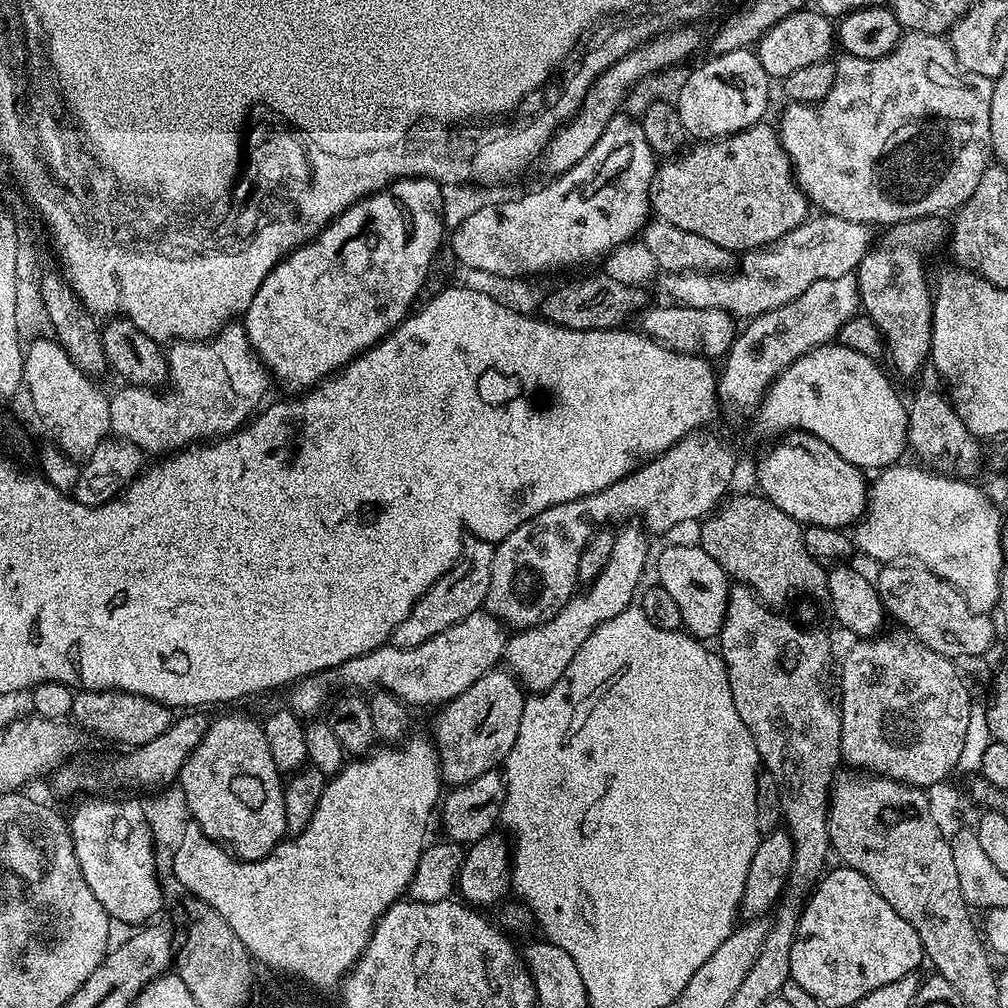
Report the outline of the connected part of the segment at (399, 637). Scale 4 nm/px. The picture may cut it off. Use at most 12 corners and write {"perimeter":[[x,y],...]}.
{"perimeter":[[465,539],[460,559],[392,632],[422,646],[481,611],[495,553]]}

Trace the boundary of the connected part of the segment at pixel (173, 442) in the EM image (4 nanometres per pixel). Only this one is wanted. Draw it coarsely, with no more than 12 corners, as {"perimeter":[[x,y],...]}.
{"perimeter":[[243,323],[166,352],[120,386],[108,430],[141,453],[229,436],[270,377]]}

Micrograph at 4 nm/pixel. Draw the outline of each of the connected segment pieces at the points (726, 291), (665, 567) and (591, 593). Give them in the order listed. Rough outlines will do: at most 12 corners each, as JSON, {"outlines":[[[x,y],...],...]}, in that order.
{"outlines":[[[816,214],[740,272],[666,272],[682,308],[755,318],[853,275],[868,224]],[[695,543],[655,557],[683,627],[719,637],[730,578]],[[621,527],[606,570],[548,623],[509,635],[503,663],[548,692],[602,622],[633,607],[643,527]]]}

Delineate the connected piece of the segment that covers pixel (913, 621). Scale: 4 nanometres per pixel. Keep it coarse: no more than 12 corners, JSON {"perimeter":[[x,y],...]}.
{"perimeter":[[915,562],[874,576],[885,613],[953,662],[983,657],[993,617]]}

